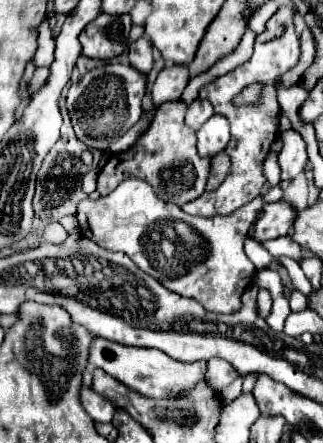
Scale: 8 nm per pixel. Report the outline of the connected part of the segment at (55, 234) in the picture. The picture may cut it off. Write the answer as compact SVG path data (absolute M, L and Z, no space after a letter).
M53 222L47 225L43 235L51 243L60 244L67 239L69 234L59 222Z

